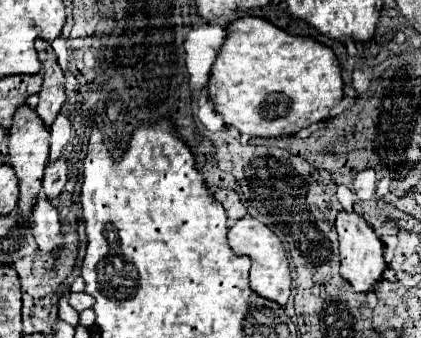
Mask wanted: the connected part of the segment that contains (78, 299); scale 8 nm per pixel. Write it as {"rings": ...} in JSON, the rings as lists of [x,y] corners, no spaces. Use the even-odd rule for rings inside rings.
{"rings":[[[72,292],[68,302],[76,312],[82,312],[86,308],[92,308],[92,304],[94,303],[95,299],[86,292]]]}

